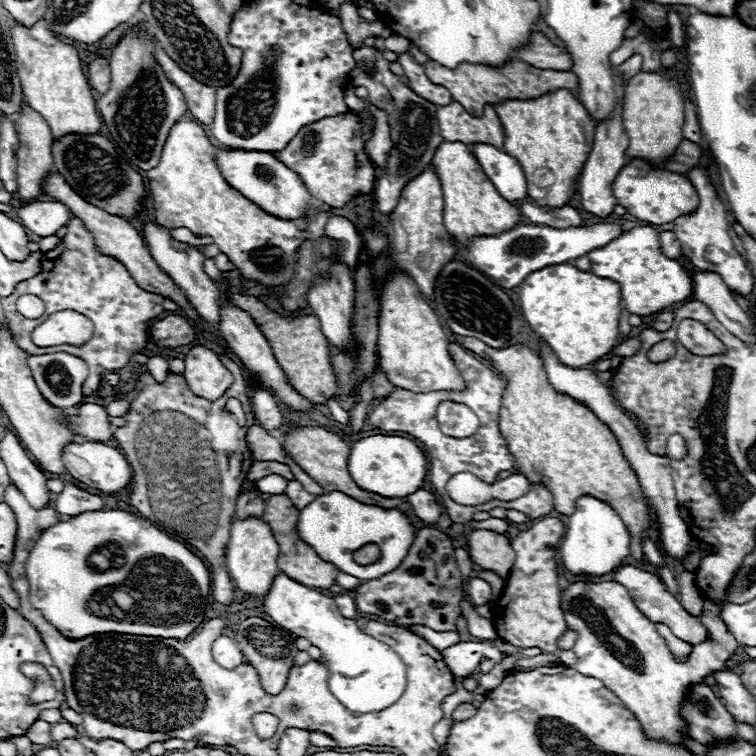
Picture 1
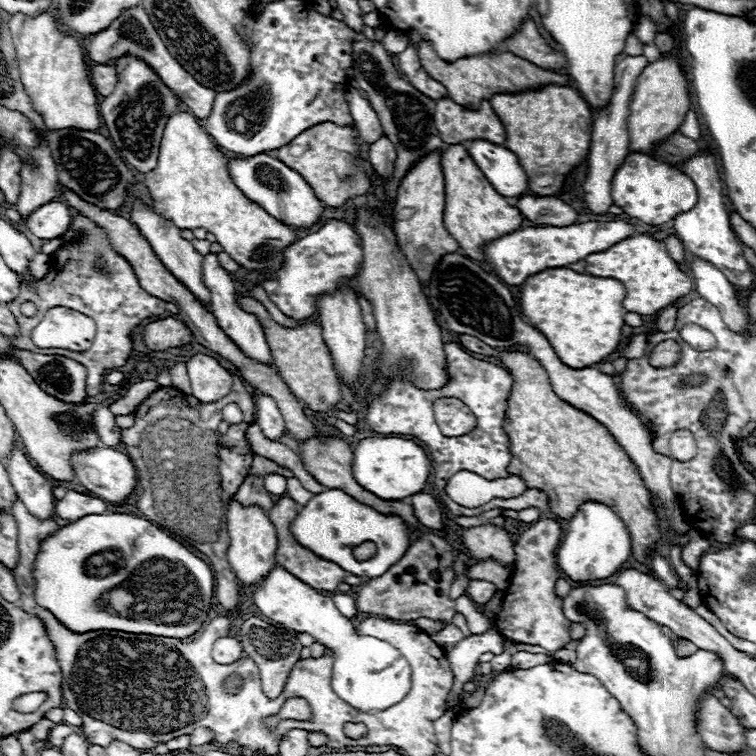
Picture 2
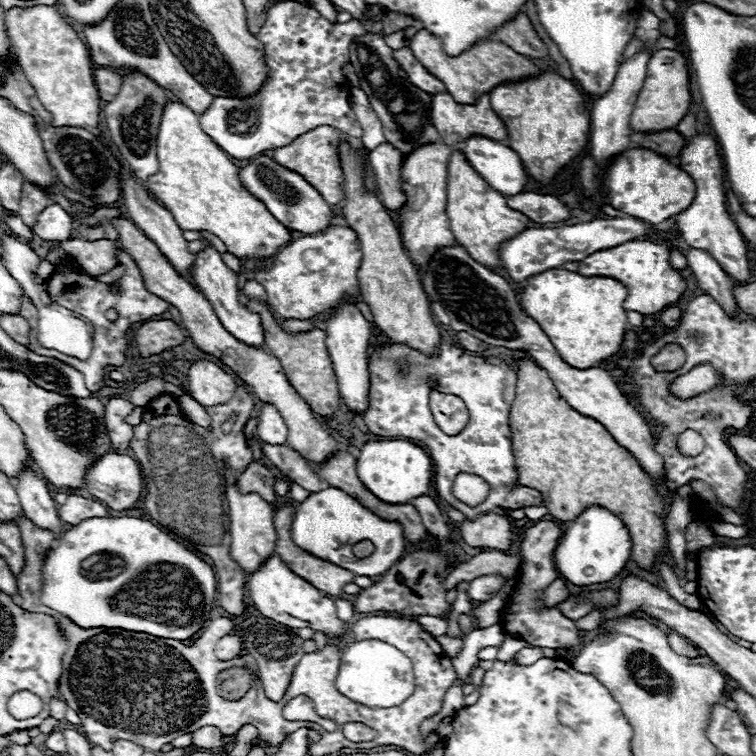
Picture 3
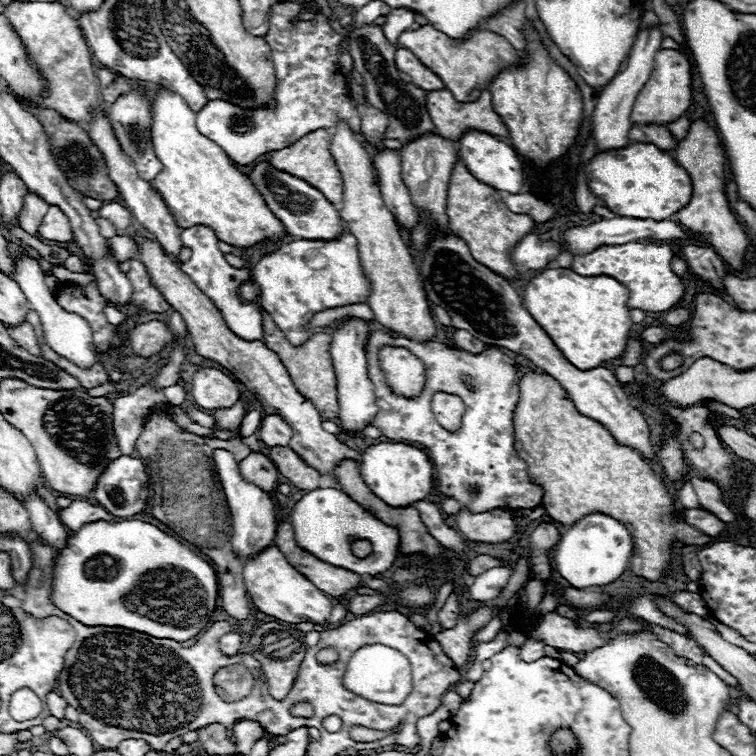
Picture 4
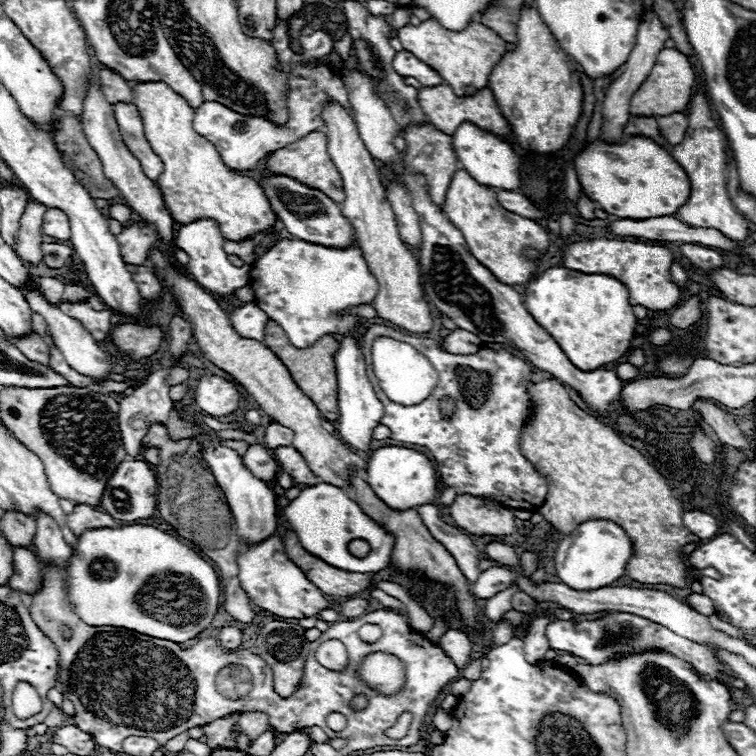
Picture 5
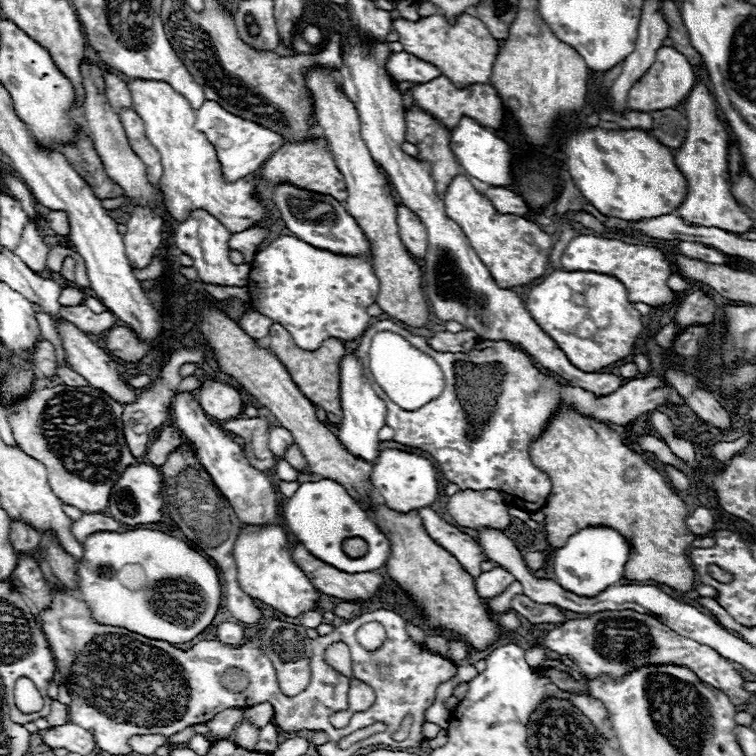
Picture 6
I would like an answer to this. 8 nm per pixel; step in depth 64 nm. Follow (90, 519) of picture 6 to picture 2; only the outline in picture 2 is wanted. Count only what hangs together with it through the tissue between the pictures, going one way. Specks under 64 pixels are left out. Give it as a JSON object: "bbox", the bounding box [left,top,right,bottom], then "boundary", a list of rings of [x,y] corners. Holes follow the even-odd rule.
{"bbox":[56,490,106,522],"boundary":[[[68,490],[68,494],[56,502],[56,516],[68,522],[76,522],[88,514],[104,514],[104,512],[106,512],[104,500],[80,492],[72,492],[72,490]]]}

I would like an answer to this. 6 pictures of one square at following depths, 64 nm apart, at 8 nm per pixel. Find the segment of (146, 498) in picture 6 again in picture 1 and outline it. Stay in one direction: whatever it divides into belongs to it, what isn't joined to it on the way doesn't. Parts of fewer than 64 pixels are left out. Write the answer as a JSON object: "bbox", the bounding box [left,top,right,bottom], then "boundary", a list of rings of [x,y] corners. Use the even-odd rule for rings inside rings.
{"bbox":[64,442,132,494],"boundary":[[[72,442],[64,448],[64,466],[66,470],[80,482],[84,482],[90,488],[102,490],[104,494],[116,494],[122,492],[130,480],[132,480],[132,468],[128,464],[128,460],[124,458],[124,454],[118,448],[106,446],[102,442]]]}

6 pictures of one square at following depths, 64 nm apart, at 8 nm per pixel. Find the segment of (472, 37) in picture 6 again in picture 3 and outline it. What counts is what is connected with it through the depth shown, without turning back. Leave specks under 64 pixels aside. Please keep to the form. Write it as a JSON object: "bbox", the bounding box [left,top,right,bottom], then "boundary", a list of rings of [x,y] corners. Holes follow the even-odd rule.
{"bbox":[408,30,538,104],"boundary":[[[418,30],[414,34],[414,38],[408,42],[408,46],[412,48],[418,62],[430,74],[434,74],[438,80],[444,82],[448,94],[452,94],[452,98],[458,104],[476,104],[476,100],[484,92],[490,92],[500,82],[518,80],[518,78],[524,78],[524,76],[530,76],[530,74],[538,74],[538,66],[532,60],[528,60],[526,56],[514,52],[504,42],[498,42],[498,40],[492,40],[492,38],[484,40],[484,42],[476,42],[470,50],[464,50],[458,56],[448,56],[444,52],[442,40],[438,36],[434,36],[428,30]]]}

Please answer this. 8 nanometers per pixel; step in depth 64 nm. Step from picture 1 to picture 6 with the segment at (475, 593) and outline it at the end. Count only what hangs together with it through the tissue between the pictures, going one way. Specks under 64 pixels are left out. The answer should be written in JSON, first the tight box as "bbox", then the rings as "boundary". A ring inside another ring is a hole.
{"bbox":[476,566,514,598],"boundary":[[[496,566],[488,572],[482,572],[476,578],[476,590],[482,598],[494,598],[494,596],[502,594],[512,582],[514,582],[514,576],[506,568]]]}

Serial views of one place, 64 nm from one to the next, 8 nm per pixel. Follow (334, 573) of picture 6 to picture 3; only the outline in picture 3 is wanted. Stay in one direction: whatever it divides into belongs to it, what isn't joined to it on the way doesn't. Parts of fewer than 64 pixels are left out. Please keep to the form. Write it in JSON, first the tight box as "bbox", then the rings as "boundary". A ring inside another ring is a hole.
{"bbox":[274,506,354,596],"boundary":[[[284,506],[284,508],[276,510],[276,514],[274,514],[274,526],[276,526],[276,534],[278,534],[276,554],[286,562],[286,566],[294,574],[308,580],[318,590],[332,594],[332,596],[340,596],[344,586],[354,582],[354,574],[350,570],[344,570],[336,564],[320,560],[320,558],[312,556],[310,552],[298,548],[292,540],[292,530],[290,530],[292,518],[294,518],[292,506]]]}

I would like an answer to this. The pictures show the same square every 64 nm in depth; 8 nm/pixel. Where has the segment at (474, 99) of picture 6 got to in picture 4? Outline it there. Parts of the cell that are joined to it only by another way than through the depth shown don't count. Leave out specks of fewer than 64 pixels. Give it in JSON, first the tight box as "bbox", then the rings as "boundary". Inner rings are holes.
{"bbox":[426,88,508,142],"boundary":[[[448,88],[430,90],[430,92],[426,92],[426,110],[428,110],[430,118],[432,118],[432,124],[436,126],[436,132],[440,136],[448,138],[448,140],[454,140],[454,142],[460,138],[460,134],[466,128],[474,128],[474,130],[480,130],[480,132],[488,132],[492,136],[508,136],[506,124],[494,112],[492,94],[488,90],[484,90],[476,102],[458,102],[458,100],[454,100],[454,96],[452,96],[452,92]]]}

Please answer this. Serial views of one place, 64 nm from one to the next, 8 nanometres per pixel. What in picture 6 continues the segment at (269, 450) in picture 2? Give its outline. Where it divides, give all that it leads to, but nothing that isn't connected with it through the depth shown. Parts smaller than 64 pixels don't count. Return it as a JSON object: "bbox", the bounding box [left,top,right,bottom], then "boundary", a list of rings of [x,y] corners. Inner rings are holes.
{"bbox":[284,444,306,472],"boundary":[[[292,444],[292,446],[288,448],[288,452],[284,454],[284,460],[288,460],[288,462],[290,462],[296,470],[300,470],[300,472],[306,470],[306,460],[304,460],[304,454],[300,452],[298,444]]]}

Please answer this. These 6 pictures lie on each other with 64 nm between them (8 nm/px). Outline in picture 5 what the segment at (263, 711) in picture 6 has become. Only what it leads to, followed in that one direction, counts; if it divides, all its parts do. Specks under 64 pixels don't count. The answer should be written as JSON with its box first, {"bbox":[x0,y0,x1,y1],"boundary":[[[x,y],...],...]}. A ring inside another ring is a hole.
{"bbox":[236,712,268,742],"boundary":[[[242,712],[236,726],[238,726],[236,732],[244,730],[254,742],[268,728],[268,714],[266,712]]]}

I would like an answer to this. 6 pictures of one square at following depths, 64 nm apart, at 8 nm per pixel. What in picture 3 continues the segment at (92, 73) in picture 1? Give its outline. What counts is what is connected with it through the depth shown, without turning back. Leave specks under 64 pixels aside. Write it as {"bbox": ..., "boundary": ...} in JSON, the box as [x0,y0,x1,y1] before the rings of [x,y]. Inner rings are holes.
{"bbox":[94,68,122,102],"boundary":[[[96,68],[94,80],[96,80],[96,86],[98,86],[100,98],[106,100],[106,102],[112,102],[116,98],[116,94],[120,92],[122,76],[120,76],[120,72],[116,72],[112,68]]]}

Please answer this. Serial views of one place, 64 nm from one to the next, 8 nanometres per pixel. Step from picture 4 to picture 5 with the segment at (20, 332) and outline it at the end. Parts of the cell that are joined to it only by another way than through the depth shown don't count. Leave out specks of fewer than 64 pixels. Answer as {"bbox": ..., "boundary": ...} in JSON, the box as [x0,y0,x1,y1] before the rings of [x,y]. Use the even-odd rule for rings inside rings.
{"bbox":[14,334,50,366],"boundary":[[[30,334],[26,338],[14,340],[14,344],[32,362],[38,362],[42,366],[48,366],[50,364],[50,346],[38,334]]]}

